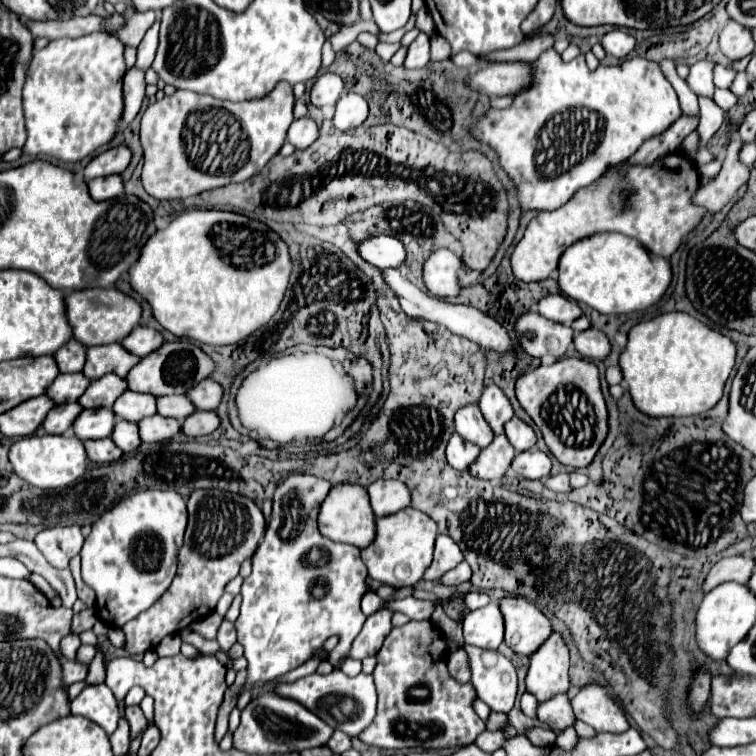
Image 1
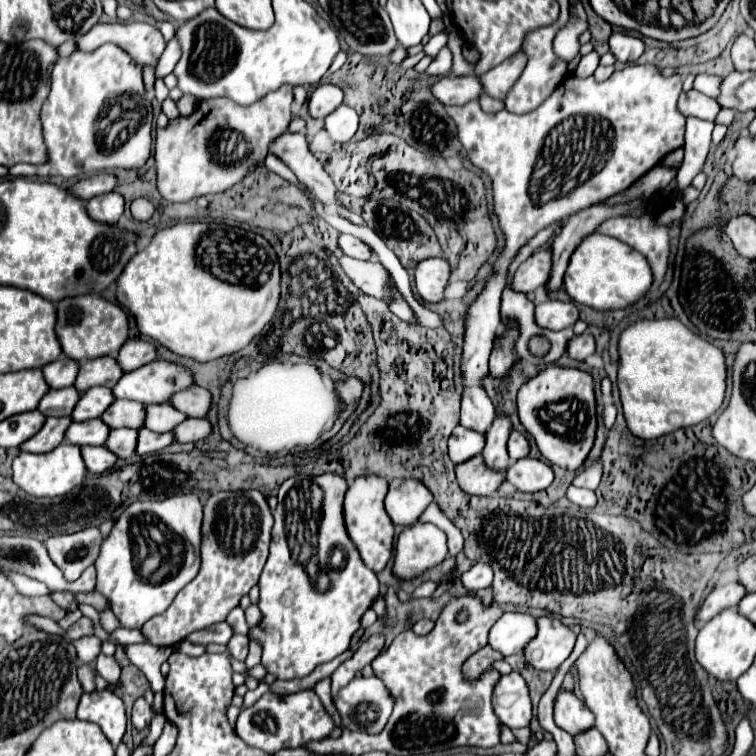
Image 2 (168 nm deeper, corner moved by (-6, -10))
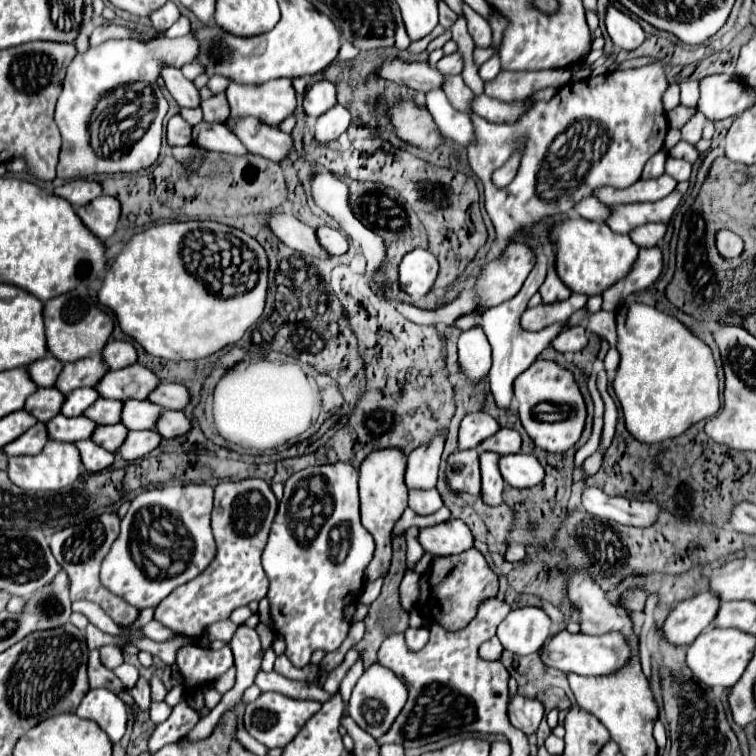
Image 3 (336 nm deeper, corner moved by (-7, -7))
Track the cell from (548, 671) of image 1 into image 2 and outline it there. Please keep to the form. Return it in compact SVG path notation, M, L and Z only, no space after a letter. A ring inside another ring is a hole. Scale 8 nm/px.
M560 688L554 698L554 722L566 732L578 734L594 726L594 714L572 690Z

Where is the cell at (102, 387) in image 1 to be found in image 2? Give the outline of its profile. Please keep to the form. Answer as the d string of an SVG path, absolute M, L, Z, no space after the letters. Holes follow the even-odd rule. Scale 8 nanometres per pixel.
M90 388L90 392L84 392L76 404L72 418L76 422L98 418L102 412L106 412L106 408L110 408L110 404L114 404L114 394L110 388Z

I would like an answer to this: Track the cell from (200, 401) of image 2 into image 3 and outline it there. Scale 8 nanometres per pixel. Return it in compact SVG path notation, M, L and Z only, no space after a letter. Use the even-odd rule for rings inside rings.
M159 383L147 399L163 409L183 409L189 403L189 391L179 383Z

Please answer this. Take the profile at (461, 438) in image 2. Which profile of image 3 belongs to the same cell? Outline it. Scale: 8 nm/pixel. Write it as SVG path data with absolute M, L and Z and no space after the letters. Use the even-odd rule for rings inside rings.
M477 411L463 417L459 427L459 449L473 449L481 441L493 437L499 431L499 423L487 413Z

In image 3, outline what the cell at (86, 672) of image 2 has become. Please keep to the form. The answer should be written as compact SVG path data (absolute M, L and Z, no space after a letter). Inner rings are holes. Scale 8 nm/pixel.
M99 651L89 653L89 685L91 689L105 687L113 693L121 693L125 689L123 683L113 675L113 671L103 667L103 663L99 661Z

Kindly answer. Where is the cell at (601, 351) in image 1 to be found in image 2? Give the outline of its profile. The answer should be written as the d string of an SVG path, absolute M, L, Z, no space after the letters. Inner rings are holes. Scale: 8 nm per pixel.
M584 332L582 336L574 336L568 342L568 356L574 360L586 360L596 352L596 342L590 332Z

